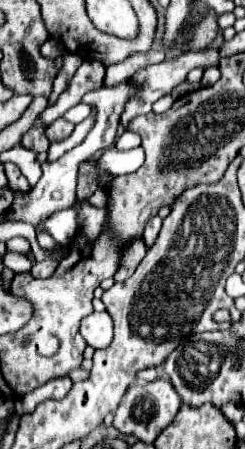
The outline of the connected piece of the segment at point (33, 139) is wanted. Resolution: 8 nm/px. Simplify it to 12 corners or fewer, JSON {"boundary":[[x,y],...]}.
{"boundary":[[39,121],[23,135],[21,145],[37,153],[49,149]]}

